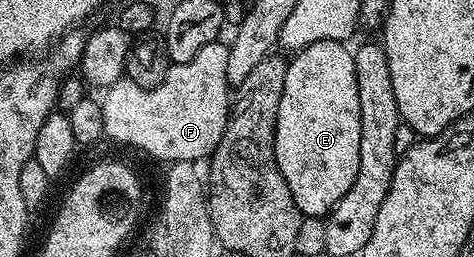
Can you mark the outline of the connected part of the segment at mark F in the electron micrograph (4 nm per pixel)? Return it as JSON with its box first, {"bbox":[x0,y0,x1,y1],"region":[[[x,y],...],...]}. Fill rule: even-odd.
{"bbox":[101,40,231,164],"region":[[[218,40],[207,44],[207,48],[199,48],[199,52],[191,60],[170,65],[163,84],[153,90],[139,88],[127,77],[122,77],[113,86],[104,91],[101,99],[103,112],[103,128],[108,141],[122,142],[125,146],[134,146],[153,158],[162,158],[165,164],[179,161],[200,163],[200,158],[208,159],[213,150],[223,140],[223,132],[229,123],[231,113],[231,83],[227,80],[228,45]]]}

